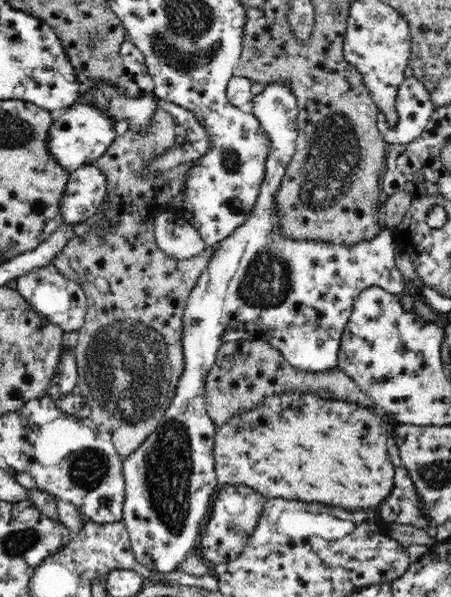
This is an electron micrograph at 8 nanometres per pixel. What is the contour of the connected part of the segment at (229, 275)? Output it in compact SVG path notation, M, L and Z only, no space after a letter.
M272 81L269 84L264 85L262 93L259 93L252 97L253 111L252 119L256 119L260 124L261 130L267 135L269 143L271 145L271 150L266 158L266 169L264 172L263 182L260 184L260 191L257 195L257 200L255 201L255 206L252 208L250 215L243 224L240 224L227 238L220 240L215 244L215 248L212 250L212 255L208 258L207 266L204 271L199 275L197 284L191 289L189 293L186 307L184 308L183 316L183 351L184 357L186 358L186 368L183 375L178 380L178 389L171 402L170 408L165 411L162 421L156 425L156 429L143 441L143 444L139 445L139 448L135 449L128 457L125 457L122 467L122 474L124 475L124 481L126 484L125 500L122 512L122 521L124 522L124 527L127 529L130 545L133 549L135 559L139 563L143 564L144 567L151 568L151 571L161 571L169 572L174 571L178 568L179 563L187 556L187 553L193 549L197 548L199 535L202 534L201 524L205 524L205 518L207 512L211 510L211 500L215 496L215 487L220 482L217 480L215 471L215 458L214 458L214 444L215 444L215 432L216 424L212 421L212 418L208 415L205 407L205 379L206 375L211 372L215 361L217 352L219 352L219 347L221 347L225 342L229 341L239 341L240 339L256 339L266 340L271 347L275 347L279 351L280 355L287 360L287 363L291 365L298 371L308 371L308 372L326 372L331 371L336 368L339 362L339 348L340 341L343 336L343 330L347 326L347 321L349 320L350 314L352 313L352 308L355 299L359 296L359 293L363 292L365 288L371 286L377 286L381 288L386 288L387 292L394 292L395 294L402 294L404 288L405 279L401 275L401 271L397 269L395 265L395 248L398 246L397 240L395 240L395 235L393 235L390 230L382 230L375 238L368 241L359 241L355 244L342 245L338 242L331 241L316 241L316 240L295 240L282 228L281 213L277 211L277 198L278 190L283 182L283 176L286 175L286 170L289 162L291 162L292 156L296 151L297 137L298 137L298 104L295 98L294 92L291 91L290 85L287 85L283 81Z

